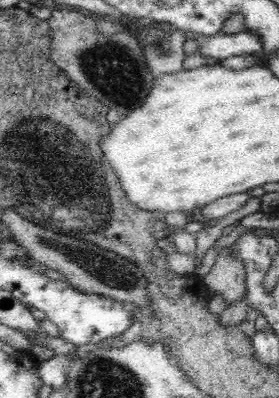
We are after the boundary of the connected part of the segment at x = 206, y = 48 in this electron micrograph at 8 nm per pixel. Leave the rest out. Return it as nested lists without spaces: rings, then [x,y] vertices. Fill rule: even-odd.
[[[240,31],[234,35],[221,32],[201,40],[198,51],[201,55],[214,57],[218,61],[234,55],[248,55],[263,49],[262,39],[252,31]]]

